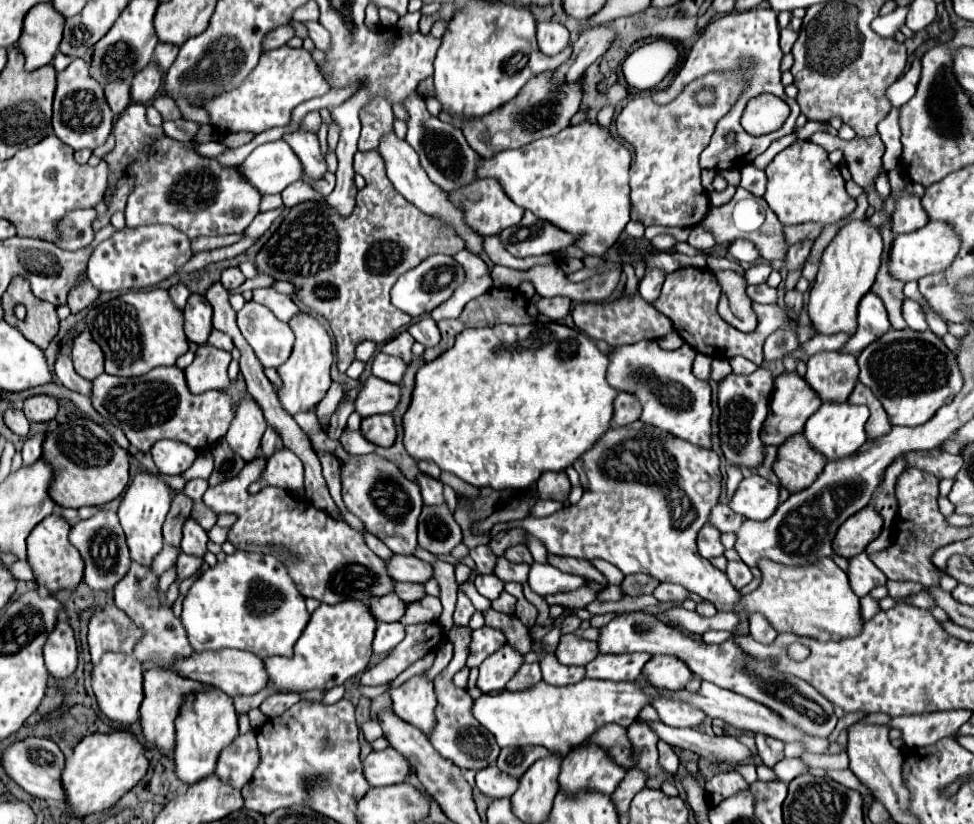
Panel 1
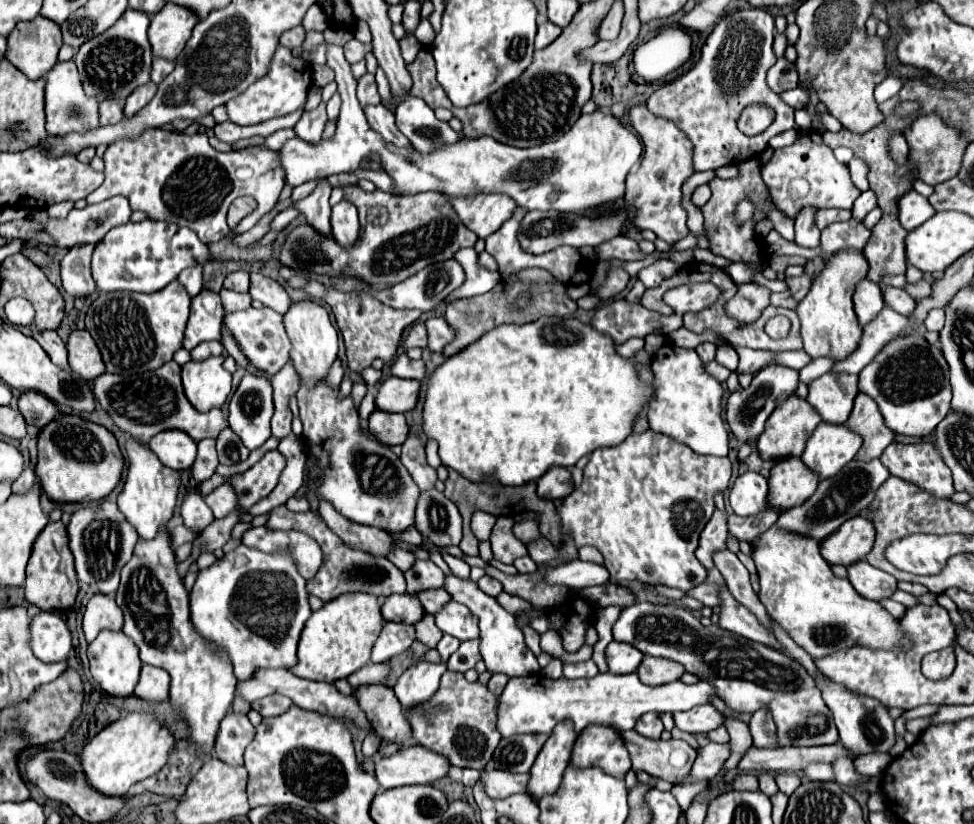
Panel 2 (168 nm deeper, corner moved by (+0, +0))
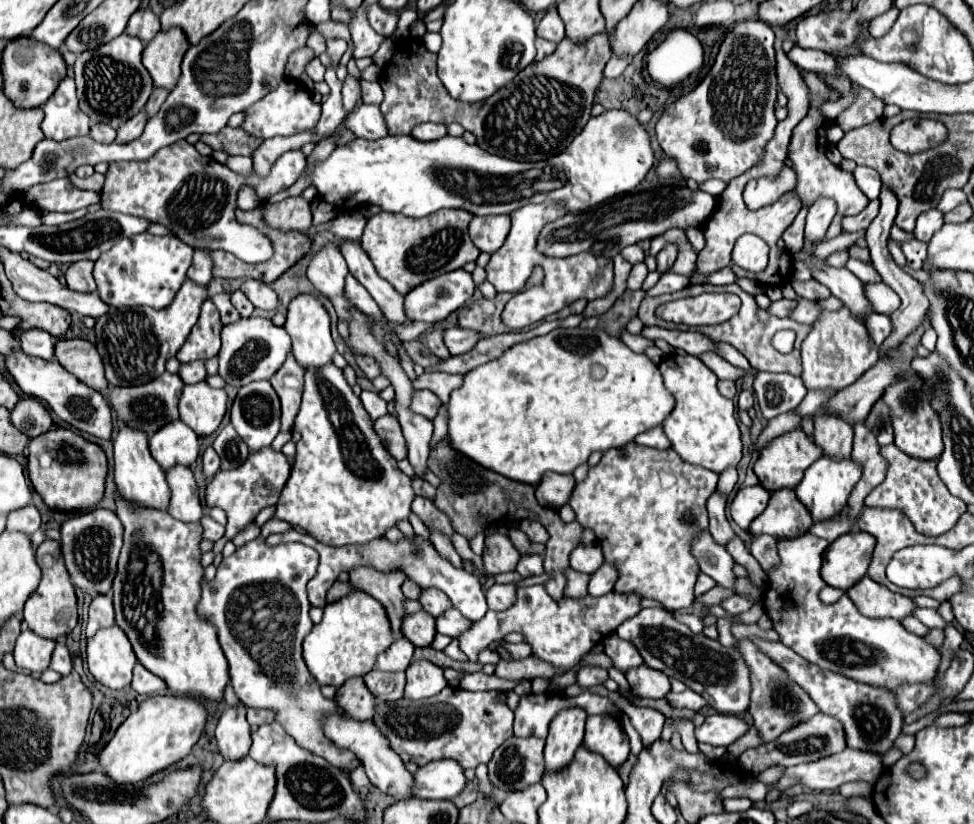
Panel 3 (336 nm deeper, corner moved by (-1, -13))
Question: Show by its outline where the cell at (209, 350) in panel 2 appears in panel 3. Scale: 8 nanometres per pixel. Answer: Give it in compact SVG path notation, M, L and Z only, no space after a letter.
M203 360L189 362L189 364L181 364L177 376L179 376L185 384L197 384L197 382L205 380L207 372L205 372L205 366L203 366Z

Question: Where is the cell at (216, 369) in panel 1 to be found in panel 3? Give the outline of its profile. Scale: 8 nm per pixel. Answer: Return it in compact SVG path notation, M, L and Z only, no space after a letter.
M207 382L185 386L179 400L181 420L197 434L213 434L227 412L227 394L225 390L211 388Z

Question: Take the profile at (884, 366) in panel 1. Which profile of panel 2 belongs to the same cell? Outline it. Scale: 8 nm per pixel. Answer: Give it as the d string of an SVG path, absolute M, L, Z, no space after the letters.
M902 335L888 345L884 345L878 355L860 371L860 391L868 393L876 403L886 421L886 425L900 435L924 437L934 433L936 425L948 415L952 401L952 385L948 383L948 363L940 347L930 345L920 335Z

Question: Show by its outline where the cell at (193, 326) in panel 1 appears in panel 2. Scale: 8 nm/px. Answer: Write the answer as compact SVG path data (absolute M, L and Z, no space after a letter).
M202 289L190 305L190 319L184 337L184 349L192 351L202 341L220 339L220 325L224 317L224 307L220 295Z

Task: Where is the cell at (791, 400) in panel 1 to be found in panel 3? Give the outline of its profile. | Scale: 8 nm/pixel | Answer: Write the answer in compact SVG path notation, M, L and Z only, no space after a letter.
M791 430L787 434L781 434L777 438L773 438L761 452L759 452L759 460L755 462L753 470L759 478L759 484L767 490L767 492L775 492L781 488L791 488L795 490L795 486L801 482L803 472L823 456L823 450L817 448L817 444L813 444L811 438L805 436L803 430Z

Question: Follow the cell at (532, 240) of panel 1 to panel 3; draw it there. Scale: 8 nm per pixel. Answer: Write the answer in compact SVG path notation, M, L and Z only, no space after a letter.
M687 184L655 186L649 190L631 192L631 194L613 198L585 212L567 214L557 222L547 224L539 236L537 248L545 256L567 258L573 254L591 252L595 246L595 256L613 258L625 246L637 244L641 240L649 240L657 234L663 234L669 228L679 228L679 230L699 228L705 224L705 220L709 220L715 208L717 208L715 196L701 190L691 190Z

